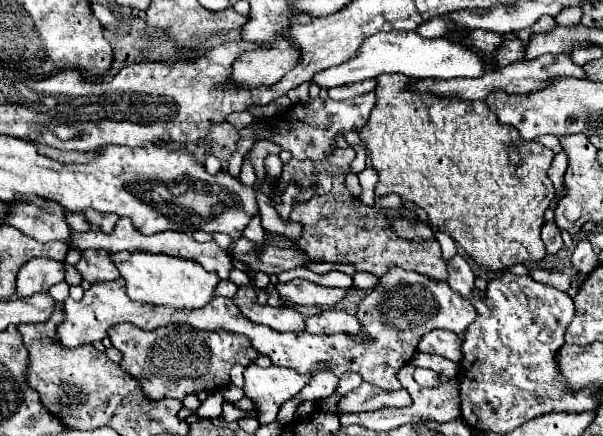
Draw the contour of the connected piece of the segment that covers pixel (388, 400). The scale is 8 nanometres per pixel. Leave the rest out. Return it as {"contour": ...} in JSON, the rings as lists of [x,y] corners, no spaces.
{"contour":[[[362,383],[358,389],[350,391],[338,401],[338,409],[334,413],[336,415],[360,413],[360,411],[374,411],[374,409],[384,409],[384,407],[398,409],[398,407],[408,407],[408,403],[410,403],[410,395],[406,389],[388,393],[370,383]]]}

